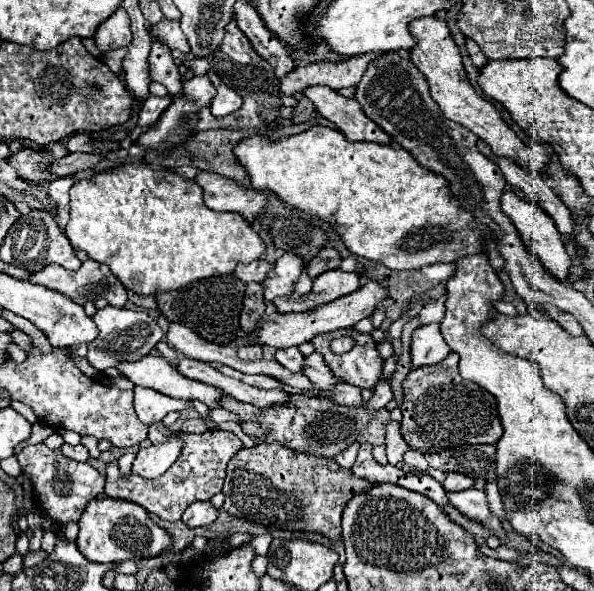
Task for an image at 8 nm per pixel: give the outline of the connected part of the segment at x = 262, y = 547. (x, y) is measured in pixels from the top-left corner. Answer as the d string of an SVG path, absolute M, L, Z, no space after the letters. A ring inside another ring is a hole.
M264 534L264 536L254 536L254 540L250 542L250 546L252 546L258 554L266 556L266 552L268 552L268 548L270 548L270 542L272 542L272 536L270 536L270 534Z

